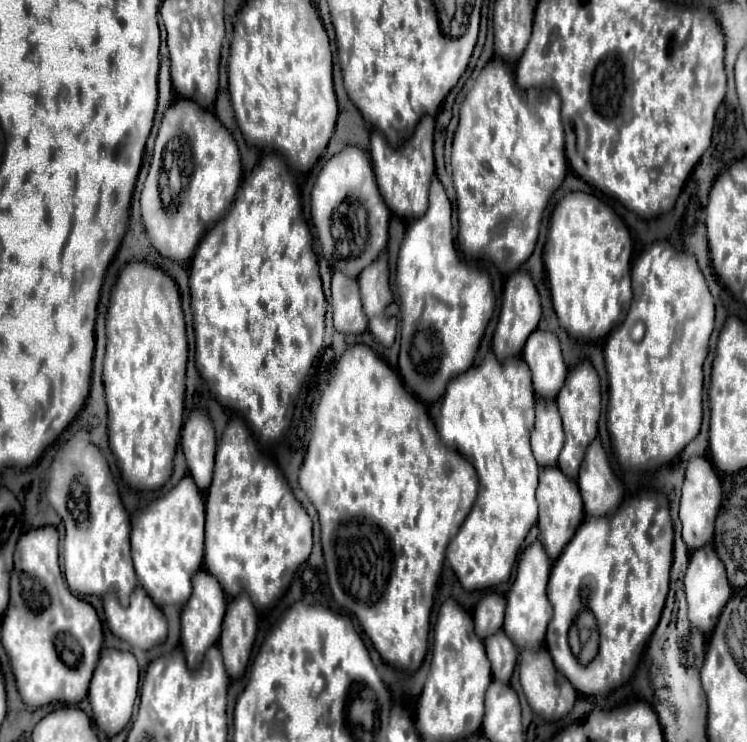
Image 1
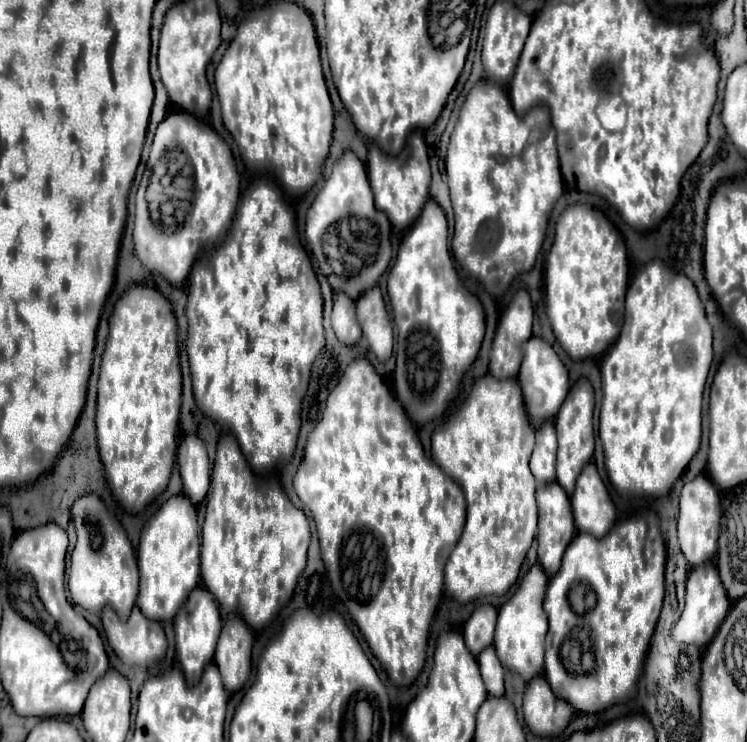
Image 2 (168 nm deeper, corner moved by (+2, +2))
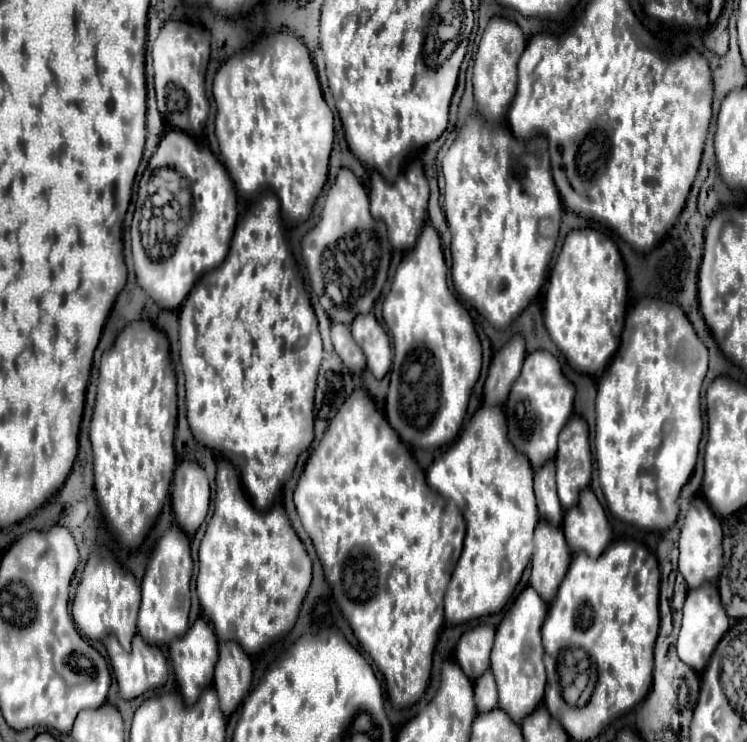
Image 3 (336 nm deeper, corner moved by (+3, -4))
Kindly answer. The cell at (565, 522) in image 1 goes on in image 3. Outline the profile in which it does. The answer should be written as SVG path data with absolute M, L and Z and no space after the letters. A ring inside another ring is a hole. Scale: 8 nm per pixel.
M544 518L534 530L534 554L532 554L532 574L530 586L544 598L552 602L556 590L570 566L572 554L564 542L564 532L560 526L548 526Z

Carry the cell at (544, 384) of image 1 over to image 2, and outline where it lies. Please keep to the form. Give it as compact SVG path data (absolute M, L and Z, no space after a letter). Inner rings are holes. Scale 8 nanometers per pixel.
M531 338L525 342L525 354L523 354L523 364L519 370L519 386L523 390L523 400L525 400L525 412L531 420L533 426L541 426L547 420L553 420L569 392L569 372L557 352L543 342L541 338Z

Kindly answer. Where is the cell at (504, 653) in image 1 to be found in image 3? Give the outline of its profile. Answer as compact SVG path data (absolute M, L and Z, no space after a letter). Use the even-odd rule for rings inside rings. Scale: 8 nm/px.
M484 672L474 682L474 694L476 694L476 708L478 712L488 712L498 706L496 702L496 680L492 678L492 672Z

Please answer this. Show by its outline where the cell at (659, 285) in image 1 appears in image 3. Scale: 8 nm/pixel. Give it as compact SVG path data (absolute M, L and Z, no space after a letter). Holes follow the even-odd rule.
M642 298L632 306L632 310L626 318L620 350L616 352L610 368L602 374L602 378L598 382L598 396L596 396L596 462L598 462L600 486L602 486L602 492L604 492L604 498L606 498L606 504L608 504L608 510L612 512L612 516L616 516L624 522L636 524L640 528L646 528L646 530L656 530L656 532L664 532L674 524L674 520L678 516L680 490L690 480L694 466L696 466L696 458L698 458L698 444L702 438L700 390L702 390L706 370L708 370L708 348L704 346L704 342L700 342L694 326L688 322L688 318L684 318L684 310L680 310L680 306L676 306L672 302L660 302L660 298Z

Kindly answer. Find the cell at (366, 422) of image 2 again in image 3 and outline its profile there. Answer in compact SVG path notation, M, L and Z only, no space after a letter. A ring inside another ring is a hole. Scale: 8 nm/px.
M356 388L346 398L346 402L338 408L336 416L332 418L330 426L326 428L318 448L312 450L312 454L304 466L304 472L298 480L298 486L296 486L294 504L296 504L298 516L300 516L306 532L308 532L308 536L314 542L316 554L322 562L324 576L332 588L332 596L334 596L336 604L340 606L344 618L350 622L358 642L364 648L364 652L376 662L378 670L386 678L386 690L388 690L390 702L394 706L410 706L410 704L418 702L420 696L424 694L426 686L428 686L428 680L430 680L434 644L436 644L444 626L444 594L446 594L446 586L450 582L454 564L460 558L460 550L462 550L462 542L464 542L464 518L460 518L460 510L456 510L456 506L452 506L452 502L448 502L448 498L440 498L440 494L436 494L428 486L428 482L424 478L424 470L418 466L418 462L410 454L408 446L404 446L404 442L400 442L400 438L396 438L396 430L392 430L392 426L388 426L388 420L376 408L372 396L364 388Z

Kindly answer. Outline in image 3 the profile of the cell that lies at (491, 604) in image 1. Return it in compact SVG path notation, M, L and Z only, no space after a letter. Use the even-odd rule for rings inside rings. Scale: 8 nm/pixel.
M478 624L462 634L456 646L456 662L470 680L480 678L490 666L494 626Z

